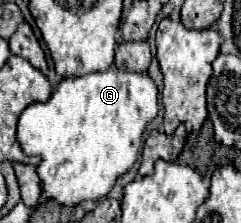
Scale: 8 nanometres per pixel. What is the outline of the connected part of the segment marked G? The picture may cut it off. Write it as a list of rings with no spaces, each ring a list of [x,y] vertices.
[[[110,67],[80,77],[64,77],[46,103],[32,103],[18,121],[18,141],[28,155],[38,155],[42,163],[36,167],[46,197],[62,205],[78,205],[86,199],[106,197],[114,181],[124,175],[138,159],[144,127],[158,115],[158,87],[152,77],[136,71]]]

